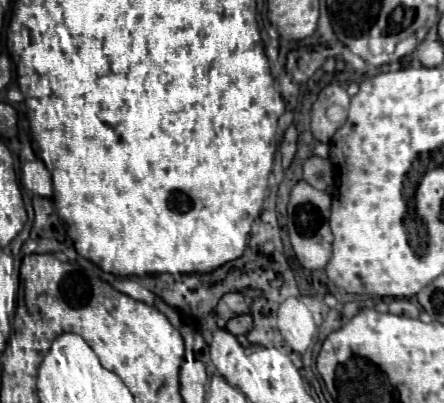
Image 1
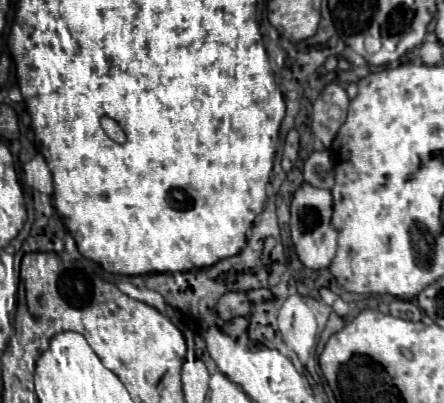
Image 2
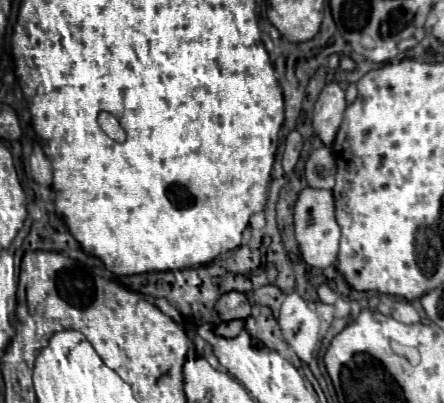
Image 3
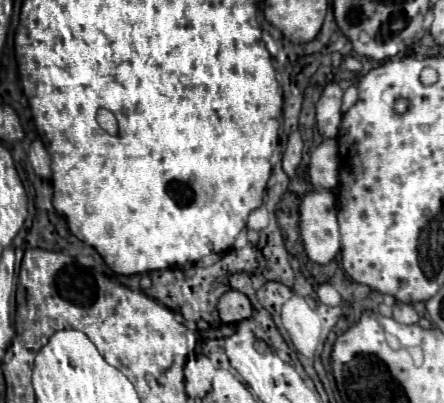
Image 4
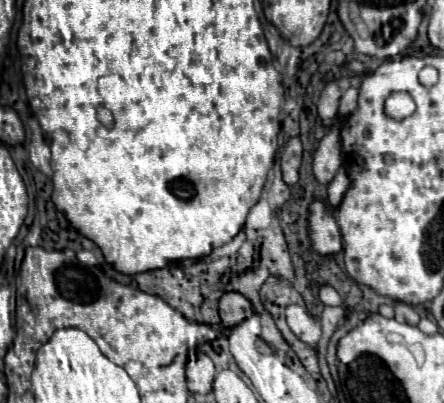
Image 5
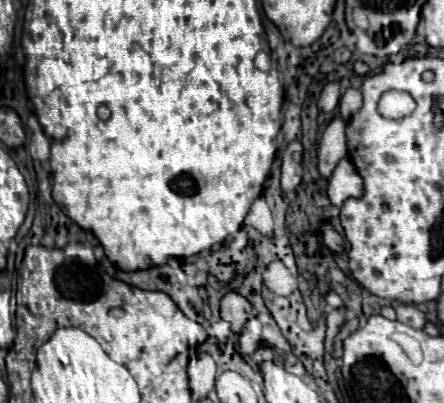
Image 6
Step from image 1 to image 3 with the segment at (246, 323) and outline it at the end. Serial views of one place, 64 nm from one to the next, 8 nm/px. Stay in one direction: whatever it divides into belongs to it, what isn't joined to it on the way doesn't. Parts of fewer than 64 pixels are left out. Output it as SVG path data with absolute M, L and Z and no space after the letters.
M230 320L230 322L222 322L220 326L214 328L216 334L224 336L224 338L236 338L242 330L244 330L244 320Z

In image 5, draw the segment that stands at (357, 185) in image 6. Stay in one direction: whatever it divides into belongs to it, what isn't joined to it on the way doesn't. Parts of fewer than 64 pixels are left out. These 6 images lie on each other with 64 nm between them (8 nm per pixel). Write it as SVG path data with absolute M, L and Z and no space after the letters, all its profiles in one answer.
M340 168L338 176L336 176L336 178L330 182L330 186L328 186L328 200L330 200L330 204L332 204L334 208L340 204L344 192L346 192L346 188L348 188L348 184L350 184L350 182L348 182L346 170Z

